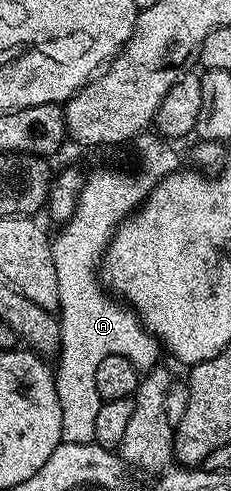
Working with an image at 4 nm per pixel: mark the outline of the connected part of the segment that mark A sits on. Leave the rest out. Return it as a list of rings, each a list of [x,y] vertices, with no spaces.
[[[147,130],[137,137],[138,144],[138,173],[129,176],[126,172],[94,172],[85,177],[82,185],[82,192],[78,195],[76,210],[70,220],[61,225],[62,228],[52,240],[52,258],[56,266],[56,282],[60,286],[60,298],[58,299],[57,309],[60,311],[60,338],[62,347],[57,353],[56,371],[54,381],[56,382],[56,394],[60,398],[60,430],[65,442],[88,442],[94,443],[96,434],[96,413],[100,410],[102,399],[100,390],[96,390],[96,369],[100,362],[109,356],[123,356],[129,360],[141,361],[142,348],[154,352],[160,348],[160,341],[157,340],[142,325],[138,318],[138,313],[131,310],[121,299],[115,298],[104,287],[100,279],[100,265],[102,253],[110,244],[110,239],[114,237],[114,232],[118,225],[131,215],[140,205],[146,201],[152,189],[158,183],[179,171],[178,152],[171,141]]]

